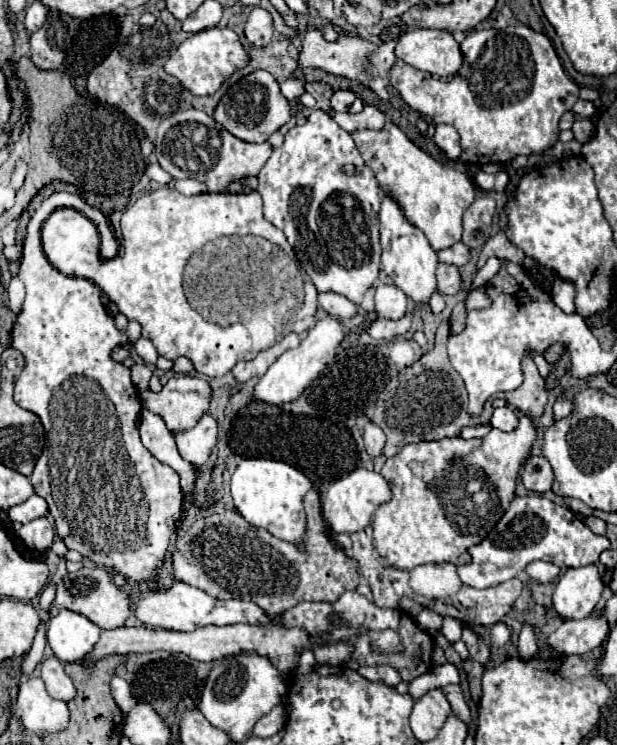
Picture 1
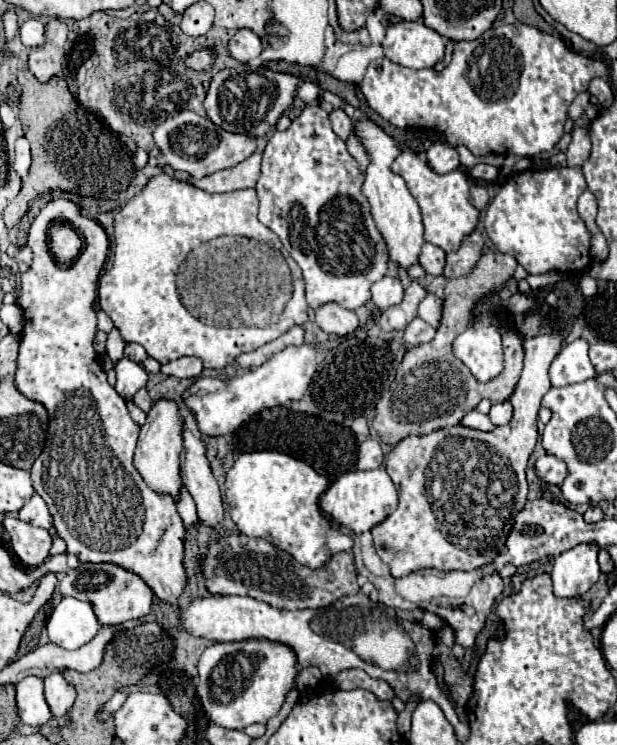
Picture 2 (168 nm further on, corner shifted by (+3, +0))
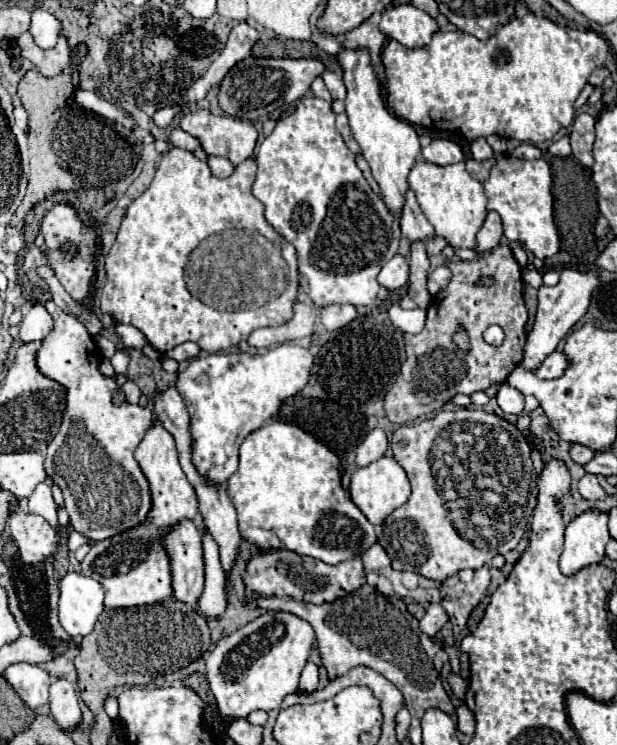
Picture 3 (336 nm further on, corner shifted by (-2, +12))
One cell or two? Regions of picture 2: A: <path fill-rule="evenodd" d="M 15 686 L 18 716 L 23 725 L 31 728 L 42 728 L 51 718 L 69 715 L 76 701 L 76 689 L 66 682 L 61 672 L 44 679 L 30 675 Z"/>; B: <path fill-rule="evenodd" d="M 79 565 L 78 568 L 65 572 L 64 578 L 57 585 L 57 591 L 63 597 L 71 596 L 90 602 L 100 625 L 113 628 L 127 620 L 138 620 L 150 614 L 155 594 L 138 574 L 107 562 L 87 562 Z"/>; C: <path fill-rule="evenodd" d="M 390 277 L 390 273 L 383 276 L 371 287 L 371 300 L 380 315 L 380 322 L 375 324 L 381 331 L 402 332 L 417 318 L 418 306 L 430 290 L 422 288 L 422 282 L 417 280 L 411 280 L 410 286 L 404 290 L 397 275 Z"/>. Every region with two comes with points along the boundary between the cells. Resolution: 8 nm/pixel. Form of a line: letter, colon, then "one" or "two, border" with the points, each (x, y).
A: two, border (43, 679), (44, 699), (53, 717)
B: one
C: two, border (405, 290), (402, 299), (398, 303), (379, 312)

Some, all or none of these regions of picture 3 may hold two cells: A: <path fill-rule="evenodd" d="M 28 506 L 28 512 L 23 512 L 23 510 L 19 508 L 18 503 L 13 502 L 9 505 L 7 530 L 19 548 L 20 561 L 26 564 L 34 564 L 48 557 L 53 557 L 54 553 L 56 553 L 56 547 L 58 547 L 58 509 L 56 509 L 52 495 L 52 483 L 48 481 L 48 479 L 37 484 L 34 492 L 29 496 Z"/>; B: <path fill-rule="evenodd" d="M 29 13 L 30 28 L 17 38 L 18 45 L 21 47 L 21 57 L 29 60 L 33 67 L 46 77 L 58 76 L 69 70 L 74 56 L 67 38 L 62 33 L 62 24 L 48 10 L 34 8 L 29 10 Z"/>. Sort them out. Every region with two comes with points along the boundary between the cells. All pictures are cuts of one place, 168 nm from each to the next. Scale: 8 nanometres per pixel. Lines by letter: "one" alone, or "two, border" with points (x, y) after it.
A: two, border (28, 512), (42, 515), (57, 528)
B: two, border (28, 31), (31, 39), (44, 48), (50, 48), (57, 41), (57, 37), (61, 32)

